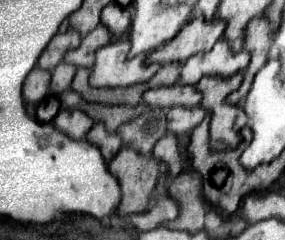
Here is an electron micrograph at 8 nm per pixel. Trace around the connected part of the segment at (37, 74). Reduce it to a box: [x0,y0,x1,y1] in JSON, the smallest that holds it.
[22,67,50,103]

